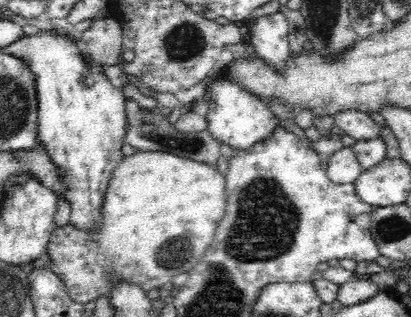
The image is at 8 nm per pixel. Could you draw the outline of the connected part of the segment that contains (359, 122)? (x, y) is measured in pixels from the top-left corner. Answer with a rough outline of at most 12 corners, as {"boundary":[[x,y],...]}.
{"boundary":[[362,111],[336,113],[336,131],[356,141],[382,137],[381,126]]}

